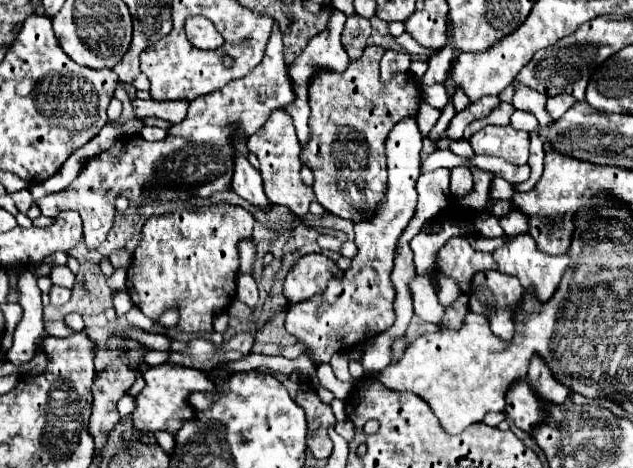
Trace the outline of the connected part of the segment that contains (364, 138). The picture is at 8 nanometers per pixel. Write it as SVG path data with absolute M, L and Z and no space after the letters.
M367 45L363 55L355 61L349 61L345 73L329 73L319 69L309 83L309 105L311 105L311 141L301 151L301 161L305 161L313 173L315 183L313 191L317 201L331 213L351 219L353 223L365 219L375 211L375 205L383 199L387 185L387 165L385 165L385 139L397 121L407 115L417 113L419 105L415 101L417 85L409 75L397 75L387 85L379 81L379 59L383 57L383 47Z

